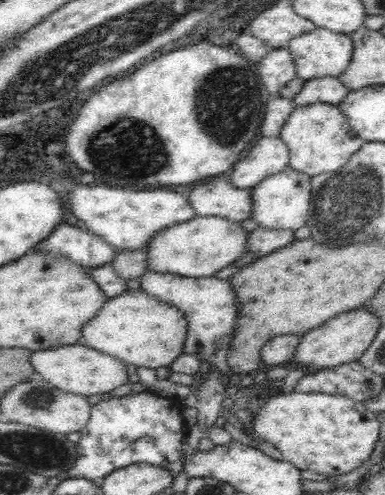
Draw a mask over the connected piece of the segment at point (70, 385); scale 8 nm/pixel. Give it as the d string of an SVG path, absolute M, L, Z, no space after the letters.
M79 342L43 350L43 352L33 352L31 364L37 374L59 390L81 396L101 395L130 382L127 376L127 364Z

